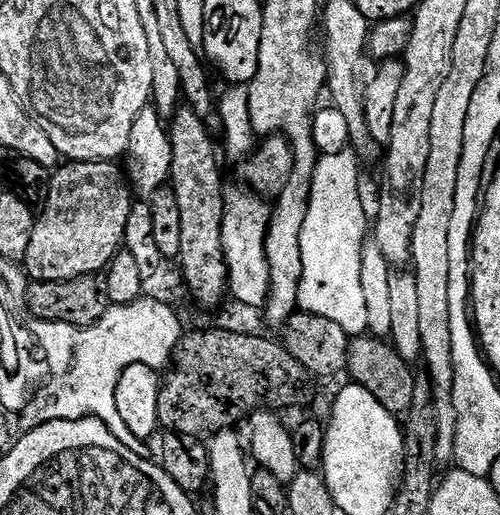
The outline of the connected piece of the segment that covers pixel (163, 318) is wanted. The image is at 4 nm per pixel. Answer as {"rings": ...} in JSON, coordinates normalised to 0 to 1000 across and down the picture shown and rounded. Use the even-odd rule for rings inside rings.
{"rings":[[[292,575],[258,592],[224,592],[204,612],[204,619],[188,625],[180,635],[158,639],[150,631],[132,627],[100,627],[98,623],[66,621],[64,627],[80,658],[96,678],[96,693],[104,693],[104,724],[112,724],[108,744],[88,748],[88,779],[82,786],[70,786],[60,802],[66,827],[90,825],[96,817],[152,817],[158,810],[192,810],[214,833],[218,833],[246,866],[278,889],[302,893],[308,876],[286,850],[268,845],[252,821],[236,806],[236,783],[232,781],[232,753],[236,736],[252,713],[268,705],[284,705],[292,713],[314,720],[334,711],[338,693],[344,691],[348,674],[360,664],[364,637],[352,617],[350,598],[332,586],[310,586]]]}

